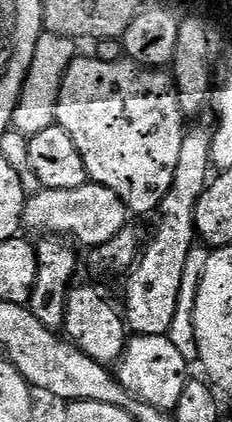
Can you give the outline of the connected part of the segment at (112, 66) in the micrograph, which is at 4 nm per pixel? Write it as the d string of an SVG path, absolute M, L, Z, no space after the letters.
M94 55L74 56L61 80L55 115L55 123L71 135L71 143L75 143L79 155L83 155L83 167L87 167L92 184L115 191L130 214L152 214L160 210L162 199L169 193L171 179L175 179L175 167L179 167L179 147L183 147L187 128L187 118L181 112L173 78L168 72L144 69L128 59L101 62Z

